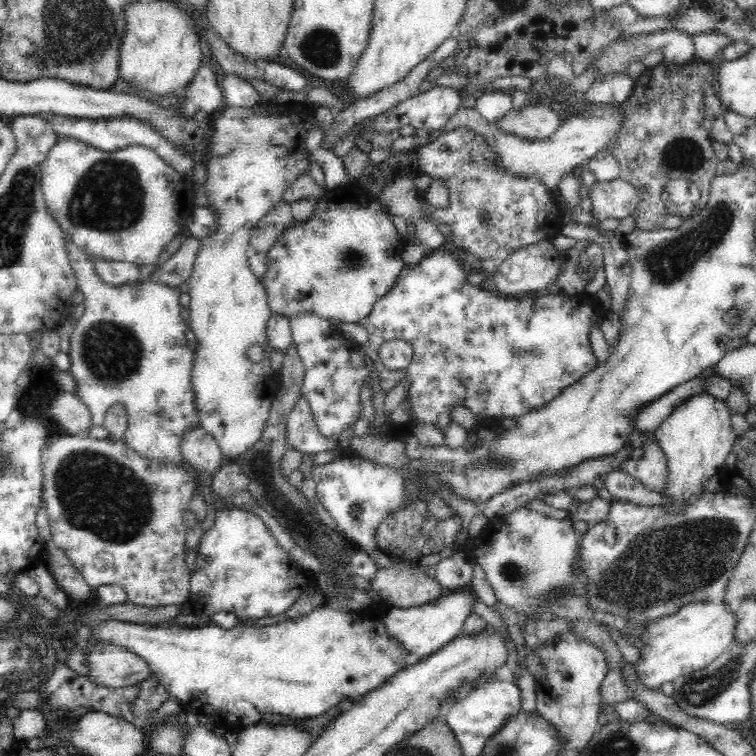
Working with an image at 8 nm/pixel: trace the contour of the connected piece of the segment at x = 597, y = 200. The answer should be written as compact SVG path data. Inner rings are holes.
M624 180L596 182L589 196L592 201L592 214L598 222L608 219L622 219L630 216L637 208L637 191Z

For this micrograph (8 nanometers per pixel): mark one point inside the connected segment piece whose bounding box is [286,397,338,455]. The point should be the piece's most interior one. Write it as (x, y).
(302, 434)

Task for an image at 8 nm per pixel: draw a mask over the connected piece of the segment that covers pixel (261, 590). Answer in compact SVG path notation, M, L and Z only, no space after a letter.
M223 507L215 516L214 526L202 535L198 546L198 560L189 580L190 596L187 609L196 614L213 615L216 612L234 612L237 618L264 618L286 612L300 593L316 585L317 575L303 569L270 533L256 513L238 508Z

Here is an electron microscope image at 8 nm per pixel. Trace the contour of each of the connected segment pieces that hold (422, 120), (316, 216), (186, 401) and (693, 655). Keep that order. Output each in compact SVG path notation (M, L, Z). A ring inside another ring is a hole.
M434 85L425 93L420 92L418 95L408 98L408 100L404 100L403 103L388 109L384 114L376 115L371 126L380 134L388 134L388 132L392 132L396 128L401 129L403 126L408 126L408 124L414 126L416 130L422 129L427 132L436 132L444 128L446 122L457 113L462 102L463 96L459 94L458 89Z
M351 182L332 191L325 190L324 196L322 196L320 202L315 207L314 213L307 220L302 222L292 221L292 224L278 238L274 247L266 252L266 271L259 280L262 283L262 287L264 287L266 298L269 301L269 308L273 314L283 316L287 320L292 320L292 317L304 316L304 313L312 313L313 316L318 316L320 319L331 323L359 323L360 320L368 316L377 300L380 300L380 297L390 292L396 284L399 274L406 266L402 260L402 254L407 245L407 242L404 239L402 240L402 237L399 235L396 226L390 222L388 213L382 211L382 204L378 203L376 198L369 195L360 185Z
M65 234L68 263L76 276L76 286L84 294L84 314L77 320L69 338L69 373L76 383L74 394L90 411L92 425L102 427L107 410L118 403L126 411L128 423L124 443L140 456L156 460L158 463L184 465L181 438L188 428L200 426L195 405L195 394L191 381L193 352L191 342L186 338L189 328L185 308L180 304L179 287L156 283L156 280L136 282L127 285L109 285L96 275L92 261L84 251Z
M722 602L684 604L673 615L648 624L642 634L644 647L640 649L640 659L634 664L637 678L643 682L645 689L660 690L664 684L673 683L678 677L708 668L734 640L735 625L734 611Z

